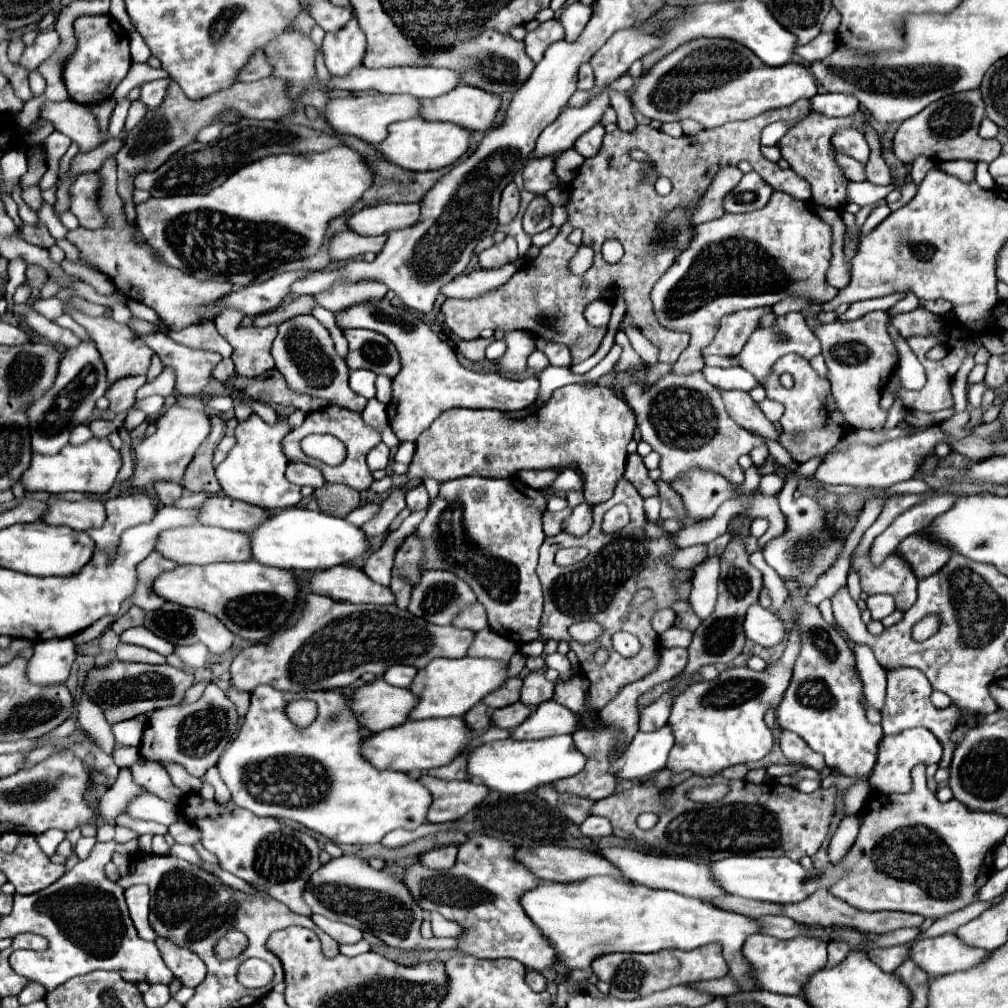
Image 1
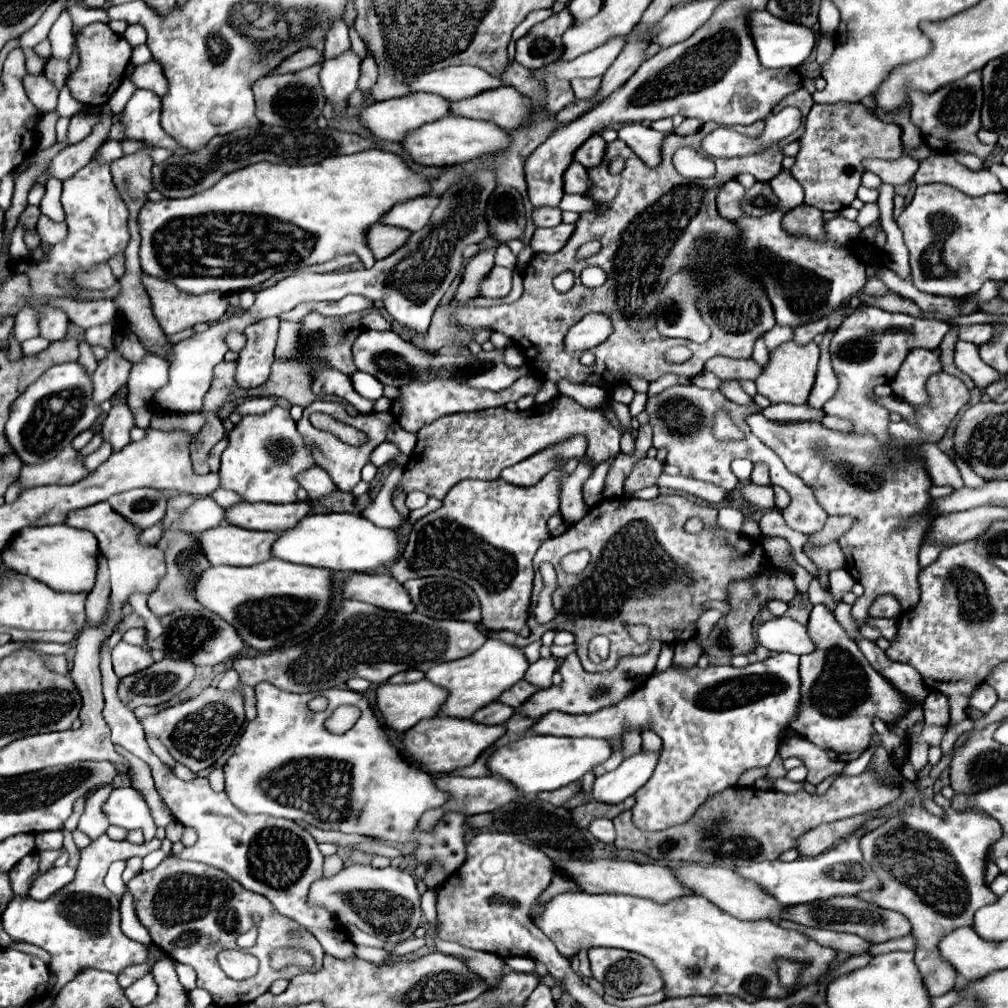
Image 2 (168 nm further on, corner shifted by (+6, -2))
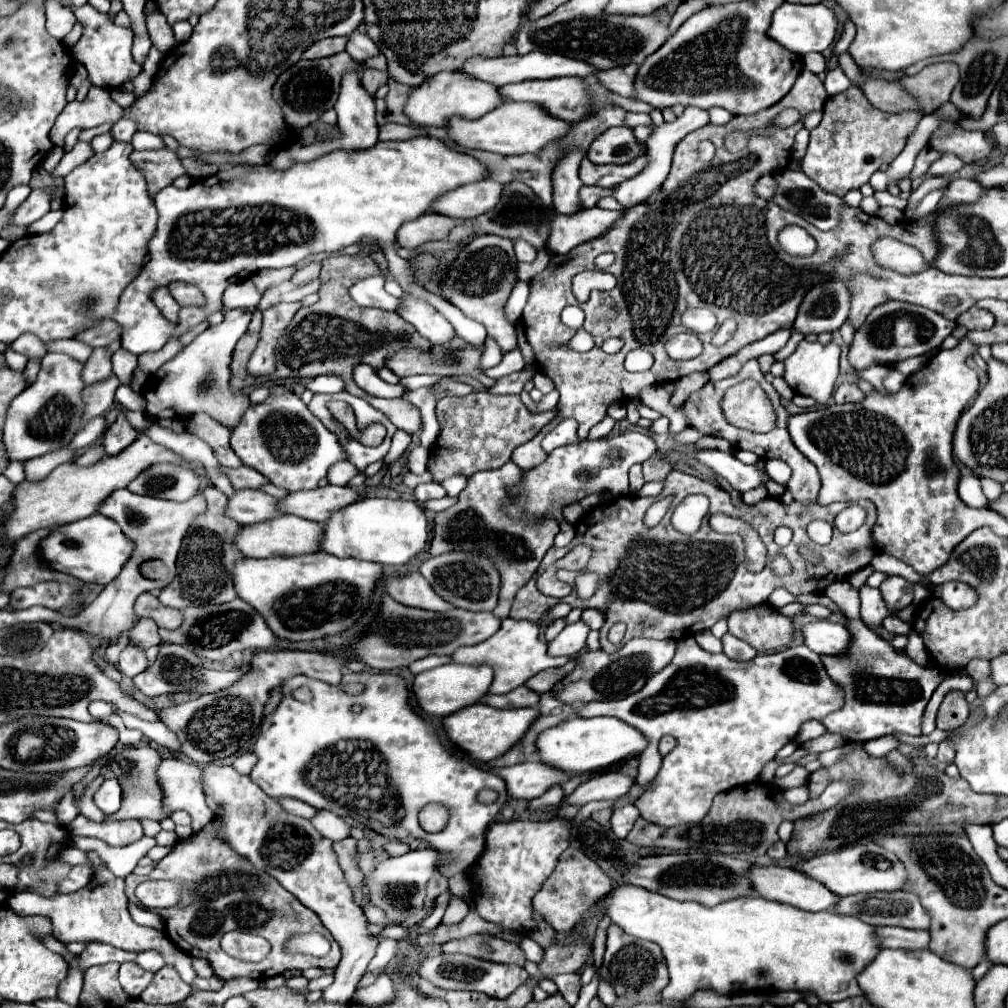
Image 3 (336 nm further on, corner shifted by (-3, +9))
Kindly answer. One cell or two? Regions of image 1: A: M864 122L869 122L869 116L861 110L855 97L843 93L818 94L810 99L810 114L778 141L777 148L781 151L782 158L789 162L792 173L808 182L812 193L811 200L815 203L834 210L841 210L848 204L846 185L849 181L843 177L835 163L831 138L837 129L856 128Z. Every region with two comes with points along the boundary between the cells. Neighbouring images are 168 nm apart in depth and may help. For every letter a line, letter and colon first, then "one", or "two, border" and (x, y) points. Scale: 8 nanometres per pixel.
A: two, border (860, 110), (853, 116), (845, 117), (828, 117), (814, 111), (810, 112)

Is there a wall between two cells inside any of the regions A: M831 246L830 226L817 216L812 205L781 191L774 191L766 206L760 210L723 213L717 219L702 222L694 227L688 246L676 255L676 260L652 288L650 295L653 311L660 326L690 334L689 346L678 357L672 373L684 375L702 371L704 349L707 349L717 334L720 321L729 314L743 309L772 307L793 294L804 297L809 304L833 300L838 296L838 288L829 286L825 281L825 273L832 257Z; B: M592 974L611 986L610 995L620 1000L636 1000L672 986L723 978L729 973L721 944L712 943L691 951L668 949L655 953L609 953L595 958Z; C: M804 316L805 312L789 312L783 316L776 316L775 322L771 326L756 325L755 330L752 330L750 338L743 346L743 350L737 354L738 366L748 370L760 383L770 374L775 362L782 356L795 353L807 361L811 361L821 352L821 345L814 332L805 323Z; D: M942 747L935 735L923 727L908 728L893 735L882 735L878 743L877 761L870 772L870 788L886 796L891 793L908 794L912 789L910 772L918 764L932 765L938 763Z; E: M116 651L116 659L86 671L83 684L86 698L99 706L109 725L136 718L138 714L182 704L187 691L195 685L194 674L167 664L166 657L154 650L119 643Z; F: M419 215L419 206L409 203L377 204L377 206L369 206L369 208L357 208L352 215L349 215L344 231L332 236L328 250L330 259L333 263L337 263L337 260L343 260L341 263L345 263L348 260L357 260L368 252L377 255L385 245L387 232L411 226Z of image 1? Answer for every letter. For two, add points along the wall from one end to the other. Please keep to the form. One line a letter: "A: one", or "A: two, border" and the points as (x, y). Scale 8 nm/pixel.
A: one
B: one
C: one
D: one
E: two, border (116, 659), (153, 664), (165, 663)
F: two, border (345, 228), (360, 235), (386, 235)

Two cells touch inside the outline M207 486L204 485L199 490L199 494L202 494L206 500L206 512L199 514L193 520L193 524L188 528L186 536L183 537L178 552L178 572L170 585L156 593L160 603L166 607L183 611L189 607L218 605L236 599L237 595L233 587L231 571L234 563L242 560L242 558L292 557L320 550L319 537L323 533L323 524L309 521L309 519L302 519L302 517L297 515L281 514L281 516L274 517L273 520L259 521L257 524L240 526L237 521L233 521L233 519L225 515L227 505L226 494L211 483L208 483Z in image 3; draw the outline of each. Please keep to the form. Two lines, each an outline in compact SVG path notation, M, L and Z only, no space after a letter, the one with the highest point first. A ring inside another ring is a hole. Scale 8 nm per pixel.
M211 483L207 486L199 490L199 494L206 500L206 512L193 520L183 537L178 552L178 572L170 585L156 593L160 603L166 607L183 611L189 607L218 605L237 598L231 571L234 563L243 558L242 552L235 545L236 532L241 526L225 515L226 494Z
M281 514L273 520L259 521L257 524L243 525L238 528L235 545L243 558L292 557L320 550L319 541L323 524L302 519L297 515Z

